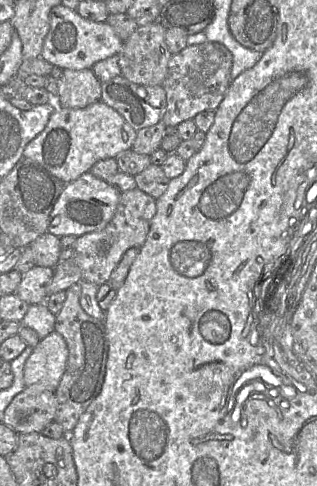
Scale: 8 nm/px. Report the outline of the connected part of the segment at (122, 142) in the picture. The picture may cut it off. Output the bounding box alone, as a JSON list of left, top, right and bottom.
[23,100,137,183]

